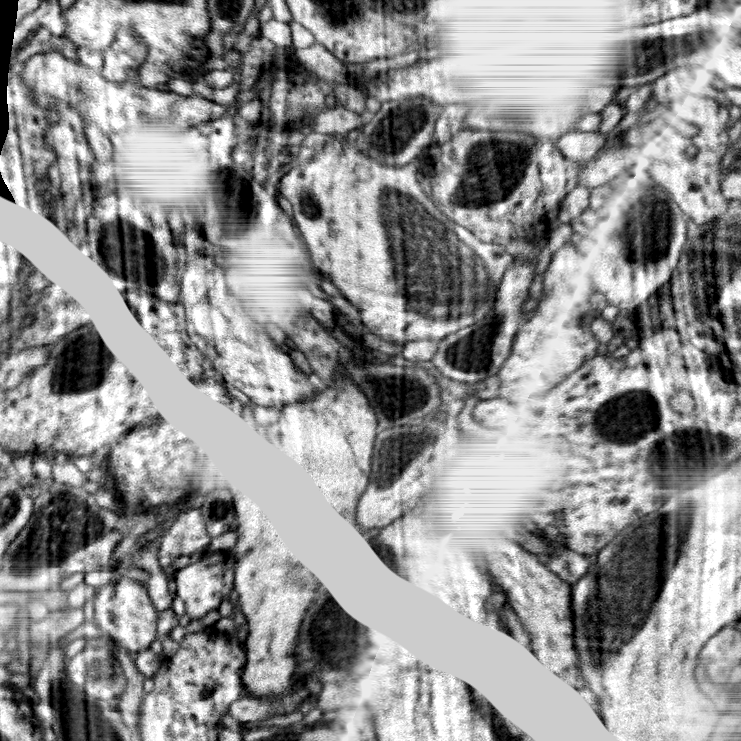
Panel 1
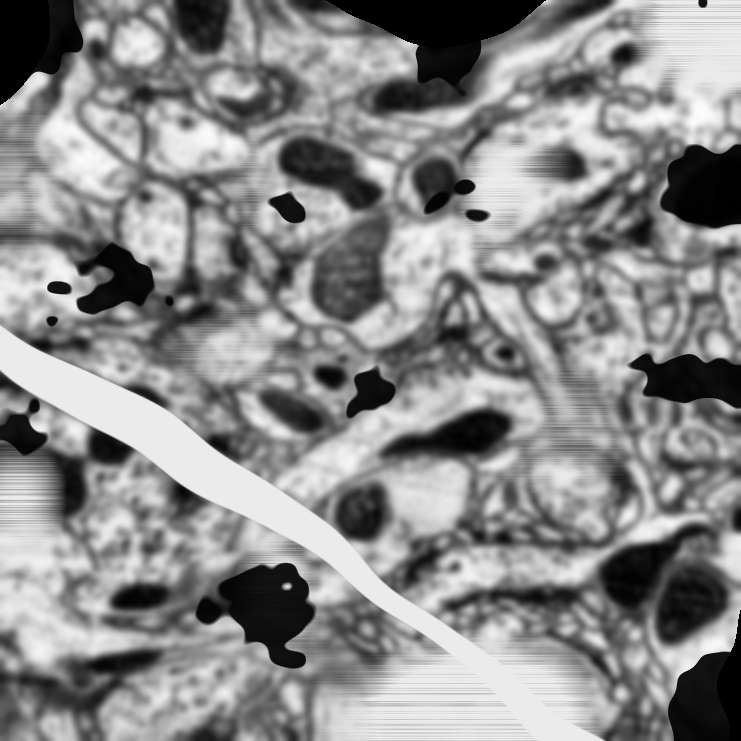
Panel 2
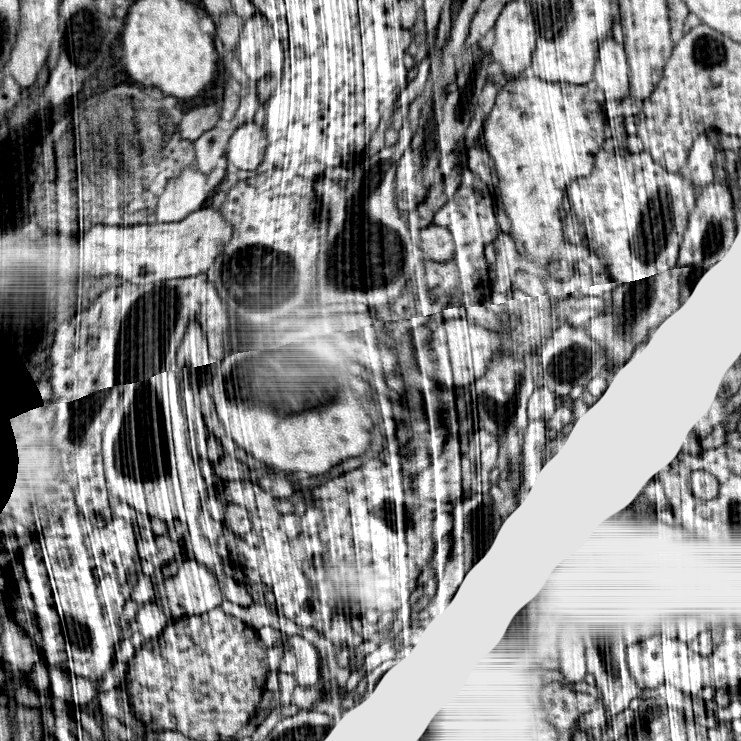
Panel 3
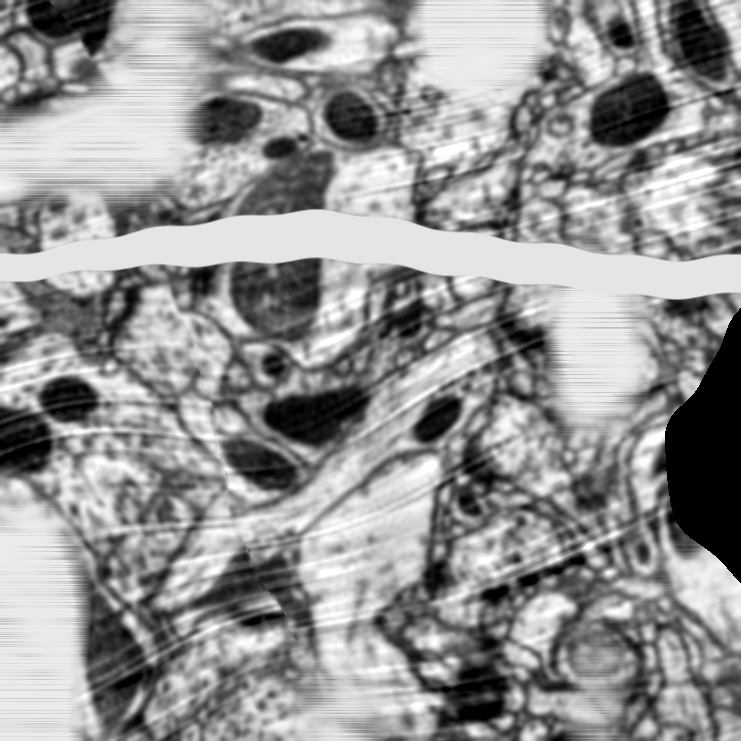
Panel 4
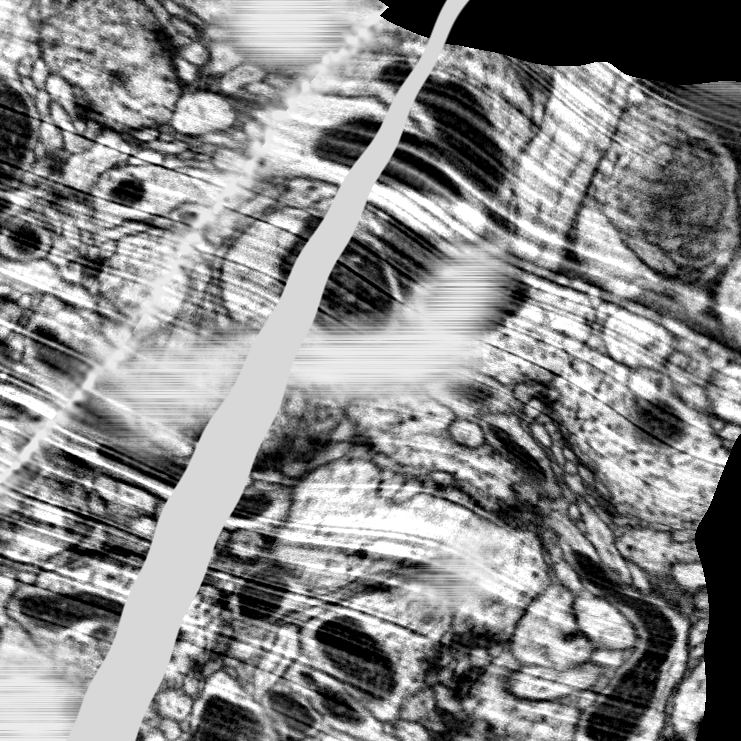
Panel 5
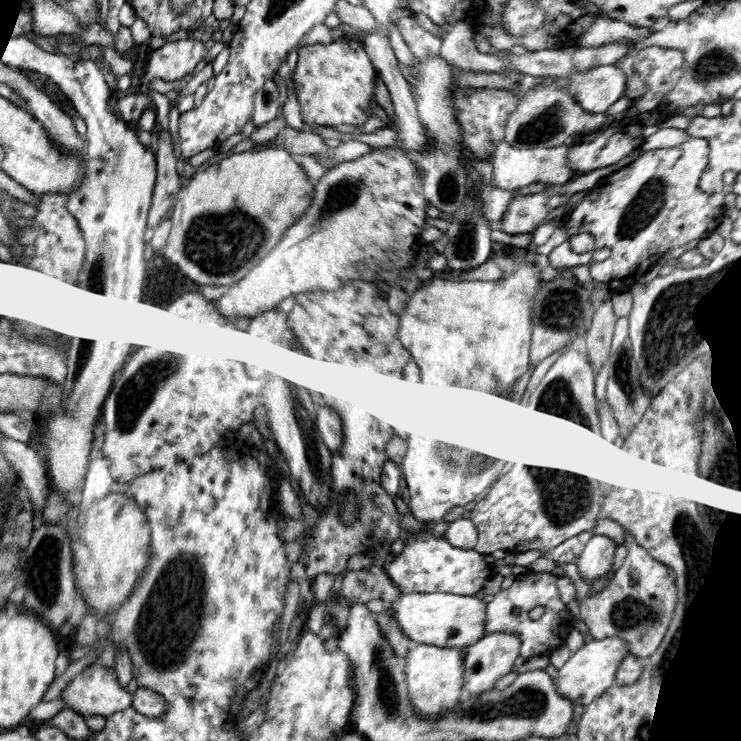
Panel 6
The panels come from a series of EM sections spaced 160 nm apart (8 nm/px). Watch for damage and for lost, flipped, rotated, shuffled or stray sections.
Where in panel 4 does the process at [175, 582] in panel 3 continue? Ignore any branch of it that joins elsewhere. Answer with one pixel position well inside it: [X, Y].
[535, 627]

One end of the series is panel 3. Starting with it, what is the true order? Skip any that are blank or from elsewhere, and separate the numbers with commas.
3, 5, 6, 2, 4, 1

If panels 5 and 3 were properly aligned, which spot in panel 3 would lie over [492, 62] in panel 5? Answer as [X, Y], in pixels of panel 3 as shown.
[89, 349]

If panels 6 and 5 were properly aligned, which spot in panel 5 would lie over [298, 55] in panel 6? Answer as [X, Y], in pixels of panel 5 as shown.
[141, 232]

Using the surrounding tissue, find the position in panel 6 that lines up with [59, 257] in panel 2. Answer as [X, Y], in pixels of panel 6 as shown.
[348, 684]

